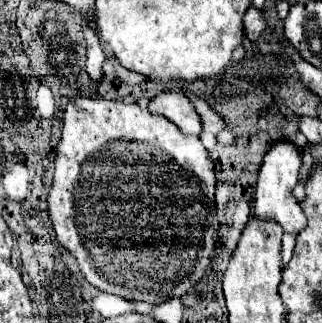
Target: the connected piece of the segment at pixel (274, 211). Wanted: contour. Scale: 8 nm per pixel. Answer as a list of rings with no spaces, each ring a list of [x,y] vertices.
[[[278,141],[270,147],[270,151],[264,155],[264,163],[258,173],[258,187],[254,197],[254,215],[262,221],[274,221],[280,223],[284,233],[300,233],[306,225],[306,217],[300,209],[300,205],[292,197],[292,189],[298,183],[298,173],[302,165],[302,153],[292,141]]]

